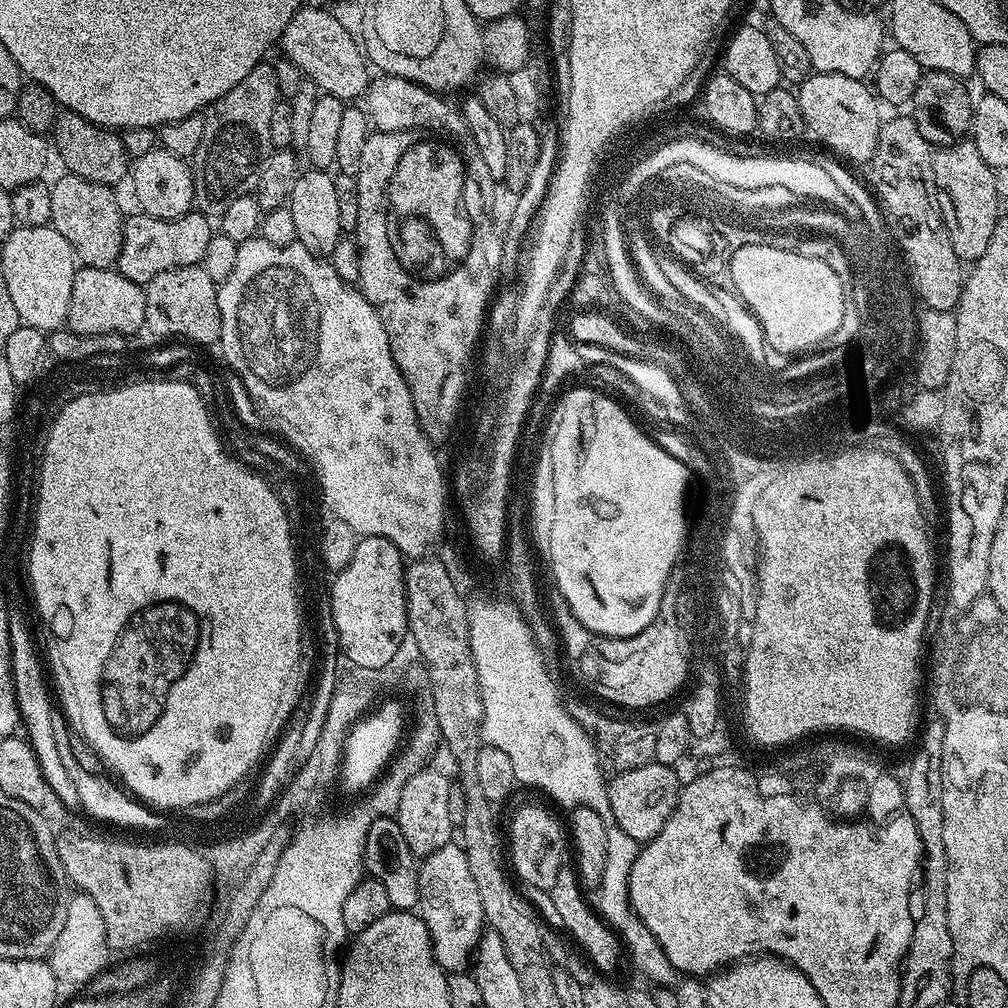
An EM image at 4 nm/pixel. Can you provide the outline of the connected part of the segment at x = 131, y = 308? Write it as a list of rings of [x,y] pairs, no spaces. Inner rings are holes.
[[[77,267],[66,321],[73,333],[84,336],[120,334],[131,337],[132,332],[145,327],[145,318],[146,298],[141,285],[130,282],[130,278],[112,268]]]

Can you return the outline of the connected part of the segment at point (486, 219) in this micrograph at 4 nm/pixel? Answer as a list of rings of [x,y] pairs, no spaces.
[[[382,74],[369,81],[364,95],[364,108],[368,113],[371,125],[379,132],[414,132],[416,128],[428,128],[434,134],[442,132],[460,153],[464,165],[467,166],[469,181],[478,188],[480,194],[481,220],[477,219],[473,227],[472,247],[469,259],[460,267],[460,276],[488,276],[488,293],[495,295],[500,282],[500,234],[509,226],[512,216],[520,206],[521,195],[510,191],[503,181],[493,176],[490,166],[483,161],[474,134],[466,125],[466,120],[453,104],[448,104],[445,97],[416,84],[401,76]]]

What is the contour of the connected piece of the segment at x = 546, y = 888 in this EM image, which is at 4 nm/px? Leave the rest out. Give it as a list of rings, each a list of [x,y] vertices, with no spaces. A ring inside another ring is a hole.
[[[524,804],[506,824],[506,852],[510,857],[510,868],[532,888],[544,894],[551,893],[554,882],[558,879],[558,870],[566,867],[564,855],[569,855],[570,840],[566,828],[556,821],[552,812],[539,808],[536,804]],[[512,856],[512,860],[511,860]],[[516,871],[516,872],[515,872]]]

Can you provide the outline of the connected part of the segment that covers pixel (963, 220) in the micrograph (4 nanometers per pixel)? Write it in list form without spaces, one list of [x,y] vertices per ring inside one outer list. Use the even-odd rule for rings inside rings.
[[[965,138],[959,144],[940,146],[933,151],[934,182],[938,194],[938,206],[946,234],[950,234],[950,246],[962,262],[974,262],[986,254],[994,226],[1000,221],[1000,188],[996,185],[997,173],[978,154],[978,146]]]

